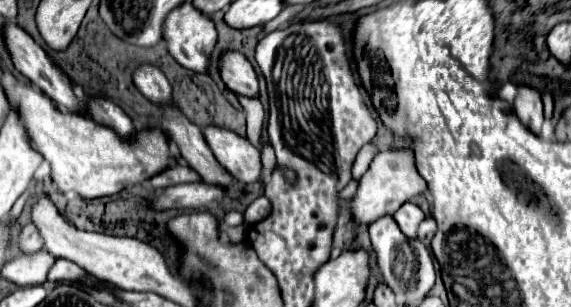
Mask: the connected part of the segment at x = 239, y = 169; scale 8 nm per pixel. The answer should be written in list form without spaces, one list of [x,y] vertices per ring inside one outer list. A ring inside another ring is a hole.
[[[214,125],[204,129],[204,137],[218,163],[224,165],[242,185],[262,181],[260,151],[246,137]]]

